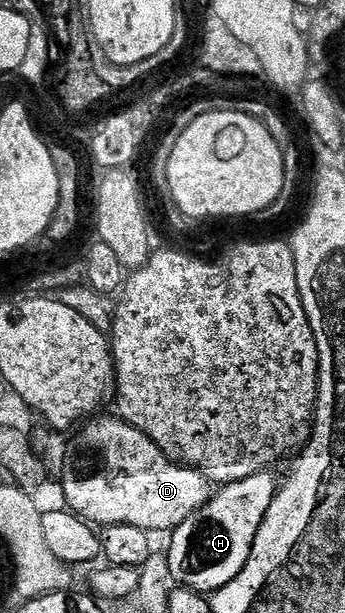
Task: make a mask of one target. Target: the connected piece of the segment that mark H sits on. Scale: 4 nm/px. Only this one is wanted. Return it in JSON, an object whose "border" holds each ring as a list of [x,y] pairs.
{"border":[[[263,471],[248,475],[248,479],[221,486],[209,503],[188,515],[184,523],[172,530],[167,559],[179,586],[212,595],[244,571],[244,563],[248,563],[252,555],[252,543],[256,543],[256,531],[260,531],[260,523],[264,523],[264,515],[268,507],[272,507],[280,488],[280,481],[272,474]]]}

